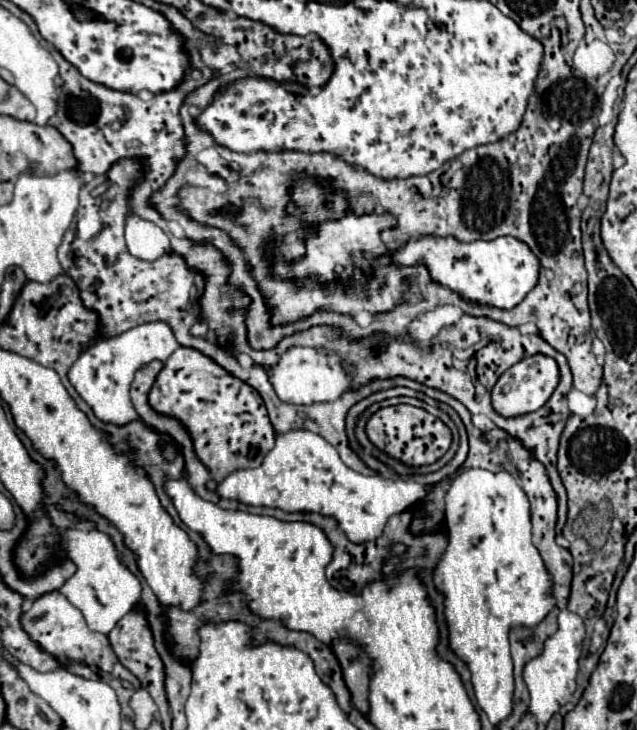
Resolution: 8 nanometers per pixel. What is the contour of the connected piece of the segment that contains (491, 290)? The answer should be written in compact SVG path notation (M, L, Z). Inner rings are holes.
M422 237L420 241L408 241L408 245L396 251L394 261L396 265L424 263L434 281L454 289L468 301L478 301L500 309L516 307L536 287L540 273L538 257L516 237L498 237L494 241L472 243L460 243L450 237Z

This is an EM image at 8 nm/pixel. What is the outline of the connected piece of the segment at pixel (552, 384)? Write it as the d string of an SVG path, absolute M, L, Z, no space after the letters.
M532 355L526 357L522 361L518 361L516 365L512 365L494 385L492 389L492 405L494 409L504 415L504 417L518 417L524 413L532 413L536 409L540 409L552 395L552 391L556 389L560 379L560 371L558 371L558 363L548 357L548 355Z

